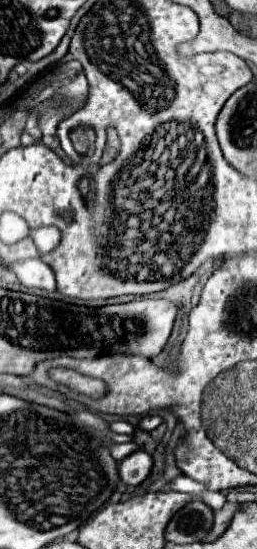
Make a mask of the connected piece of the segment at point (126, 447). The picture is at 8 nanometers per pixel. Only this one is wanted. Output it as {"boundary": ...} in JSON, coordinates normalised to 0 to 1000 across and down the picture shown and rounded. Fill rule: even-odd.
{"boundary":[[[502,805],[502,809],[440,809],[432,812],[432,827],[455,842],[471,842],[479,834],[494,834],[502,827],[518,827],[533,820],[533,809],[525,805]]]}

